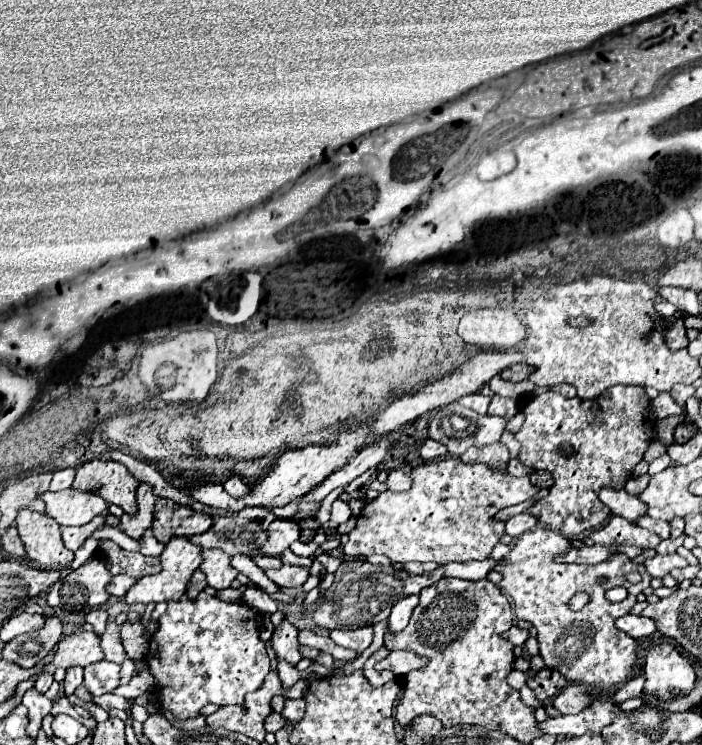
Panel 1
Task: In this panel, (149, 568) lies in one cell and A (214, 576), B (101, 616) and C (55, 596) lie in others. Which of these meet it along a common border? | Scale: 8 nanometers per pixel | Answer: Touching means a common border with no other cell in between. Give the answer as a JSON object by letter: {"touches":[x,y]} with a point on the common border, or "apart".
{"A":"apart","B":"apart","C":{"touches":[107,564]}}

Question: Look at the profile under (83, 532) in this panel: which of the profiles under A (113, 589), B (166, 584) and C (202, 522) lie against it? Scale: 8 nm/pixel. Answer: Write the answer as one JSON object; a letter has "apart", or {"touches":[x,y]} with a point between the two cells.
{"A":"apart","B":"apart","C":"apart"}

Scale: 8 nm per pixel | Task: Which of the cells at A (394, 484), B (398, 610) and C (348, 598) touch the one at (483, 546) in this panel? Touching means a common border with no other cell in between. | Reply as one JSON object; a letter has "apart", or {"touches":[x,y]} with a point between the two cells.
{"A":{"touches":[406,489]},"B":"apart","C":{"touches":[464,562]}}

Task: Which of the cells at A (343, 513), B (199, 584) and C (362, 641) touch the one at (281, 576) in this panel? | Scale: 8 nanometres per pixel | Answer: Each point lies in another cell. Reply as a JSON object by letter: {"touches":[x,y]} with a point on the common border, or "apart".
{"A":"apart","B":"apart","C":"apart"}

